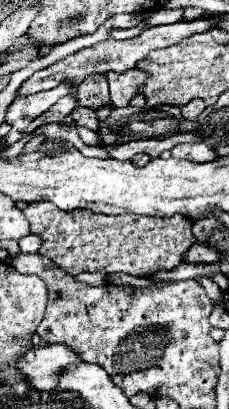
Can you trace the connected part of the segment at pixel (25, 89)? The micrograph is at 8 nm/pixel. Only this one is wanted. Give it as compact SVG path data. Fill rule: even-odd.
M199 18L199 20L193 20L193 22L175 22L175 24L167 24L167 26L151 26L147 30L143 30L139 36L135 38L129 38L129 40L105 40L105 42L99 42L91 48L83 48L39 72L35 72L31 78L27 78L19 90L17 90L17 96L31 96L31 94L37 94L41 90L49 90L49 88L55 88L57 84L65 82L65 80L71 80L71 82L81 82L83 78L87 78L89 74L107 74L111 70L115 72L125 72L125 70L131 70L135 68L135 64L139 60L143 60L143 56L147 56L151 50L157 50L157 48L167 48L167 46L173 46L177 42L181 42L183 38L187 36L193 36L193 34L199 34L199 32L207 32L209 28L213 28L213 20L205 20L205 18Z

